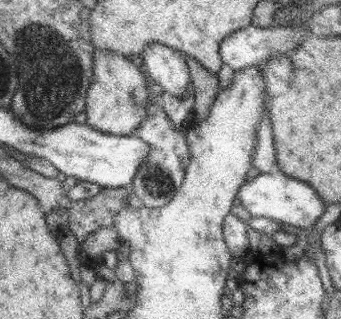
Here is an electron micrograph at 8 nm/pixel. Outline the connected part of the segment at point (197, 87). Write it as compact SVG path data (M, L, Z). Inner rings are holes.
M184 55L187 62L191 93L194 94L194 113L196 121L207 119L216 95L219 93L218 76L207 71L194 57Z

